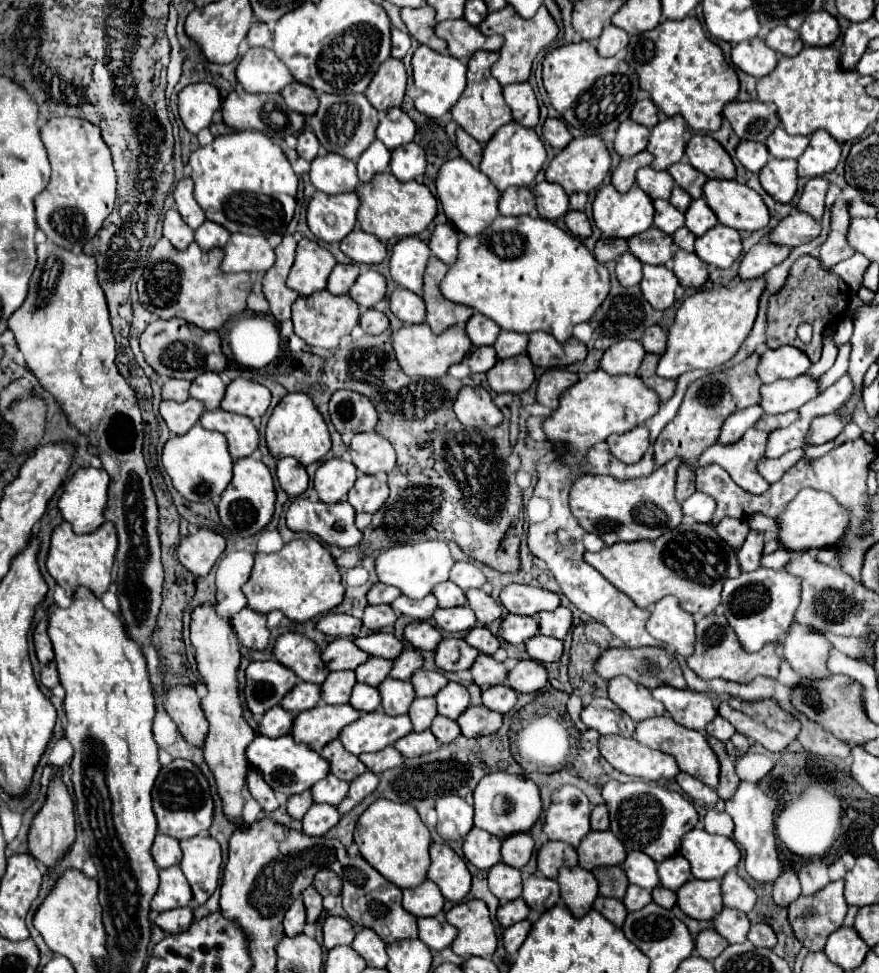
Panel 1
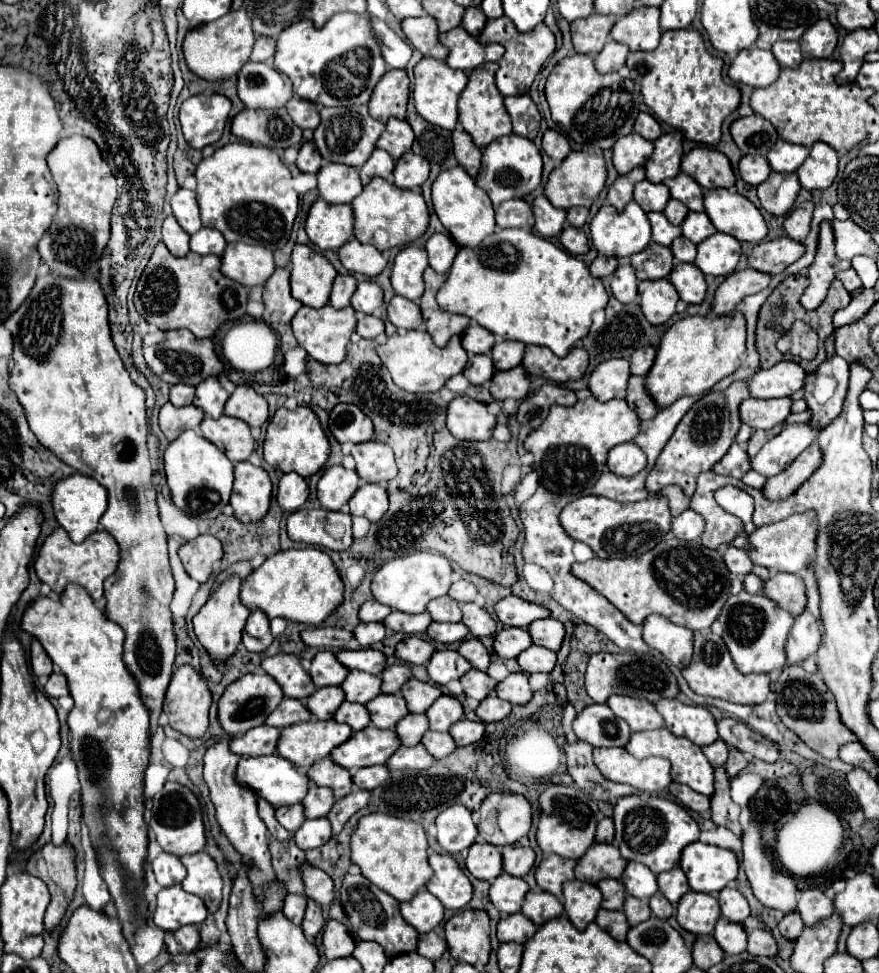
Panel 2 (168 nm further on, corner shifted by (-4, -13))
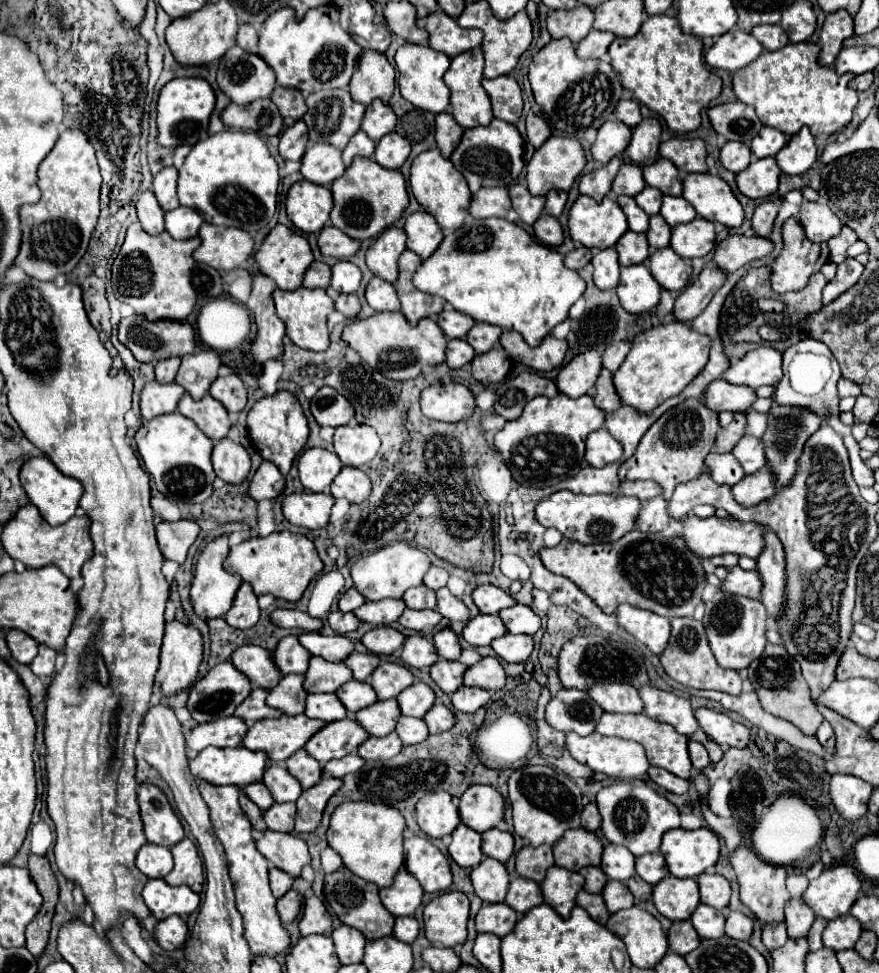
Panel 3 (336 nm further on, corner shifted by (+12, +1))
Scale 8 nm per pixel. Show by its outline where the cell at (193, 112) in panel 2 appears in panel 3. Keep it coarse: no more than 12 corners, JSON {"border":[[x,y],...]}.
{"border":[[172,79],[158,97],[158,143],[208,137],[216,95],[206,79]]}

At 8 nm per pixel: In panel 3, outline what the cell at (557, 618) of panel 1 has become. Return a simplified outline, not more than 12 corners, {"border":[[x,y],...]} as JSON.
{"border":[[526,605],[502,609],[508,633],[534,635],[540,617]]}

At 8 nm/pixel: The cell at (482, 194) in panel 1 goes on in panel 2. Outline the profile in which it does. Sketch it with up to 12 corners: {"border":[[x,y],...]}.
{"border":[[460,165],[432,183],[432,205],[460,247],[496,229],[492,201]]}

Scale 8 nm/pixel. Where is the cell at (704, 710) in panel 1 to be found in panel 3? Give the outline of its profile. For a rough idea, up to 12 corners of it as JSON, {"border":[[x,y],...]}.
{"border":[[644,685],[638,691],[648,717],[686,737],[698,721],[688,699]]}

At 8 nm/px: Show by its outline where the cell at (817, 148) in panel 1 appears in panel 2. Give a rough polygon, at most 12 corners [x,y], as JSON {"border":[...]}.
{"border":[[814,143],[796,171],[804,189],[826,189],[838,173],[838,155]]}

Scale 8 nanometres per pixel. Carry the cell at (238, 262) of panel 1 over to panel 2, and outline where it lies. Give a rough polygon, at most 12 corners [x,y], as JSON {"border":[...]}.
{"border":[[228,243],[222,275],[244,287],[266,283],[270,249]]}

